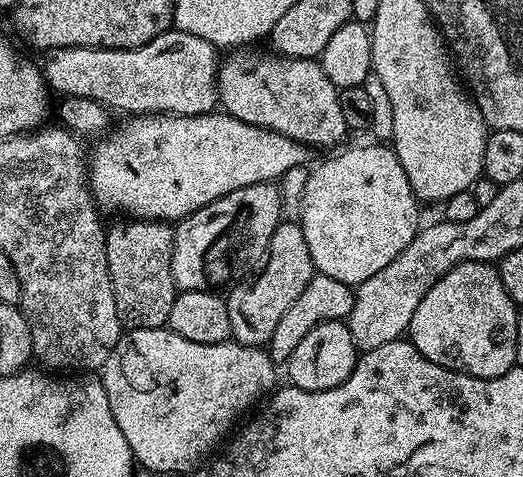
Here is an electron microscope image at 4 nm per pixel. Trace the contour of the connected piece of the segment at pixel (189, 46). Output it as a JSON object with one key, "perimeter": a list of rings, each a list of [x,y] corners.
{"perimeter":[[[169,29],[160,36],[148,40],[148,44],[131,50],[105,50],[99,46],[69,46],[63,50],[51,50],[45,55],[44,77],[47,87],[58,96],[87,98],[101,102],[111,111],[123,110],[123,115],[179,114],[200,116],[211,113],[219,105],[218,68],[219,51],[208,40],[192,36],[183,30]]]}

